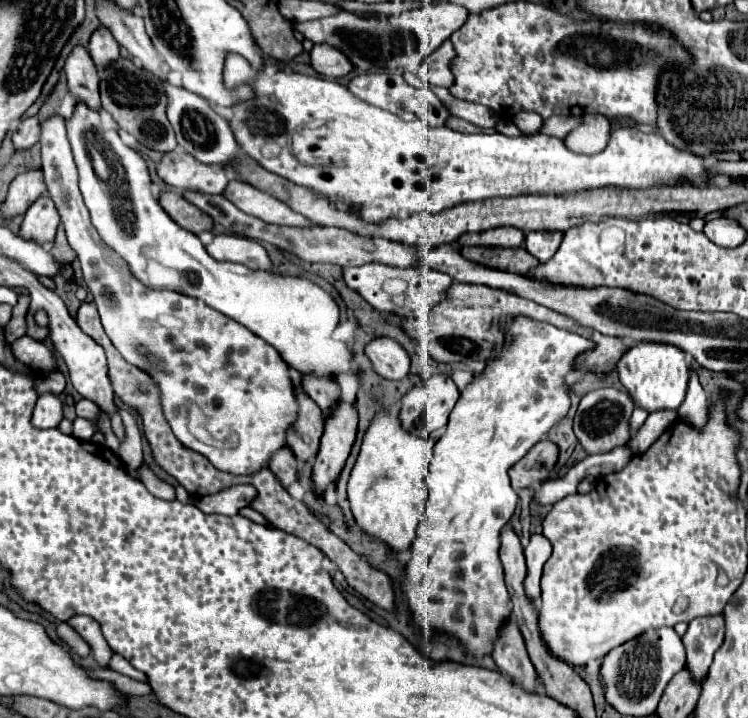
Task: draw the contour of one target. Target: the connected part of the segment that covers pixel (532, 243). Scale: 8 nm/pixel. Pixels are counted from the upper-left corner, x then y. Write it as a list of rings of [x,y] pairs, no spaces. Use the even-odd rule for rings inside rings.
[[[545,230],[545,232],[529,232],[529,234],[525,234],[523,246],[539,262],[545,262],[557,252],[561,240],[563,240],[563,232],[549,232],[549,230]]]

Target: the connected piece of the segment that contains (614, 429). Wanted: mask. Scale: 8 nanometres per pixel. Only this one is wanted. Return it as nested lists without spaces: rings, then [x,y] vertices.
[[[601,388],[601,390],[585,394],[581,398],[575,418],[573,418],[573,430],[575,430],[575,436],[579,438],[581,446],[587,450],[587,454],[601,454],[601,452],[609,452],[609,450],[617,448],[617,446],[623,446],[631,436],[629,418],[631,418],[633,408],[635,406],[631,402],[629,394],[615,390],[615,388]]]

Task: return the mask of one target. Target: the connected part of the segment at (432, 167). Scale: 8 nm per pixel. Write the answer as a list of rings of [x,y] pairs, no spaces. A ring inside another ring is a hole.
[[[239,54],[227,56],[225,80],[225,84],[231,88],[253,80],[257,92],[255,100],[235,104],[229,110],[231,128],[241,150],[255,162],[259,162],[265,170],[271,170],[273,174],[279,174],[299,186],[311,188],[315,196],[327,198],[343,212],[359,210],[361,218],[369,224],[379,224],[387,218],[407,218],[409,214],[419,212],[435,214],[461,202],[485,198],[509,198],[523,194],[567,194],[603,186],[651,188],[655,184],[675,184],[681,178],[687,178],[699,186],[729,184],[727,176],[705,176],[705,158],[695,156],[687,150],[677,150],[675,146],[667,144],[659,134],[645,134],[633,128],[621,128],[611,132],[609,144],[603,152],[585,156],[571,152],[561,138],[545,134],[531,134],[519,138],[509,138],[497,132],[461,134],[447,126],[431,128],[421,120],[405,122],[387,110],[369,106],[335,80],[301,76],[293,72],[277,72],[273,78],[267,78],[263,70],[255,72],[253,66]],[[273,146],[279,146],[279,150],[275,150],[275,156],[267,154],[267,150]]]

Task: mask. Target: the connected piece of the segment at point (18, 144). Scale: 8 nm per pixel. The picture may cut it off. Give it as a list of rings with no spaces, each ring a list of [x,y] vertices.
[[[25,118],[13,132],[13,144],[17,150],[27,150],[39,140],[39,122],[37,118]]]

